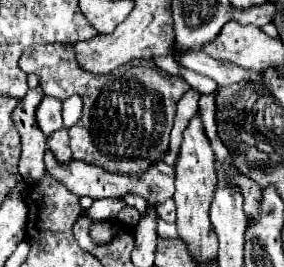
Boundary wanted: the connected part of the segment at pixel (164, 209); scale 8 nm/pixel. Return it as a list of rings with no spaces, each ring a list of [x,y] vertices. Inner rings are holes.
[[[168,199],[166,203],[158,205],[158,217],[168,221],[168,223],[174,223],[176,221],[176,207],[174,207],[174,201]]]

